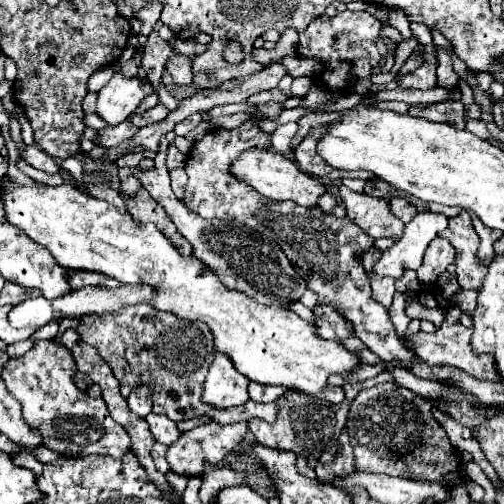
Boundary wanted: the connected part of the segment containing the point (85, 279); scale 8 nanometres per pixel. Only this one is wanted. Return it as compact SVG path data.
M67 273L67 281L71 281L71 289L81 289L85 285L101 285L107 289L115 289L121 285L119 281L103 277L101 273Z

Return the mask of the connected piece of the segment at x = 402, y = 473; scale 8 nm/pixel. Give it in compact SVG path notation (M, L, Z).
M385 381L379 383L375 387L363 389L355 401L351 403L351 413L347 417L347 433L351 433L351 443L355 449L355 457L357 457L357 471L363 473L385 473L389 477L405 477L405 479L423 479L423 481L443 481L443 485L447 485L447 489L455 489L459 487L459 481L465 479L465 473L461 469L449 467L447 463L463 463L461 461L461 453L451 445L445 429L433 419L431 413L433 405L413 393L407 387L397 385L395 381Z

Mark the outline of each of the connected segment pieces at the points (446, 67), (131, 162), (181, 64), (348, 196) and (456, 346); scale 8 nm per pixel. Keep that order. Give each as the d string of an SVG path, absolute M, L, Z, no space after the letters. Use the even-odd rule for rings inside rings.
M453 47L449 49L439 49L437 51L437 59L439 59L439 67L437 67L437 85L439 87L457 87L457 73L453 71L453 63L451 63L451 57L453 57Z
M129 153L129 155L119 157L115 163L117 163L119 167L135 167L143 157L149 157L149 153L145 153L145 155L141 155L141 153Z
M177 55L173 57L169 63L167 63L167 71L171 73L173 81L177 85L189 85L193 81L193 71L191 71L191 61L183 55Z
M339 187L341 201L345 203L347 217L359 225L367 235L375 237L395 237L403 233L403 223L389 211L387 199L375 199L363 193L355 193L349 187Z
M449 315L443 321L443 327L437 333L425 333L425 331L417 331L415 335L405 339L405 345L411 345L411 349L415 351L415 355L419 355L421 359L425 359L429 365L455 365L461 371L465 371L467 375L475 377L475 379L487 379L487 381L497 381L499 377L495 377L495 365L493 365L493 357L491 355L475 355L469 347L469 337L471 337L471 329L465 329L459 319L451 319Z

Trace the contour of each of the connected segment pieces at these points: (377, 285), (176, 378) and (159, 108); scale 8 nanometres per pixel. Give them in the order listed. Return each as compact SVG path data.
M373 279L373 299L381 303L385 309L391 307L395 295L395 281L393 279Z
M135 305L103 317L81 317L77 331L85 343L99 351L119 383L127 383L131 387L147 385L151 389L155 403L153 413L167 415L175 423L201 417L203 413L221 425L249 421L251 417L259 417L269 423L275 421L275 403L265 405L247 401L235 409L207 409L207 405L203 405L203 381L217 351L211 329L207 329L201 321L183 321L173 313L163 313L151 305Z
M157 103L153 109L147 109L143 113L135 113L131 117L131 123L137 125L137 127L145 127L145 125L151 125L151 123L157 123L161 119L167 117L167 107L163 107L163 103Z

